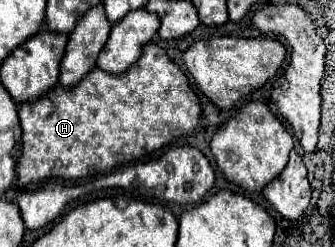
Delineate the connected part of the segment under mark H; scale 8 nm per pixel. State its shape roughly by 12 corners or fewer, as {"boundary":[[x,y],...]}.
{"boundary":[[166,51],[18,107],[20,185],[106,173],[200,127]]}

